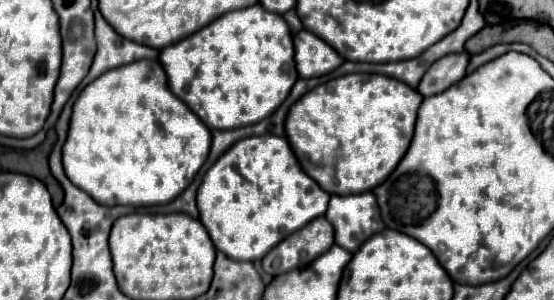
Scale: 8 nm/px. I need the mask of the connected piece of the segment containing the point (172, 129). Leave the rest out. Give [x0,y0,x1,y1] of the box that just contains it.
[63,61,211,205]

